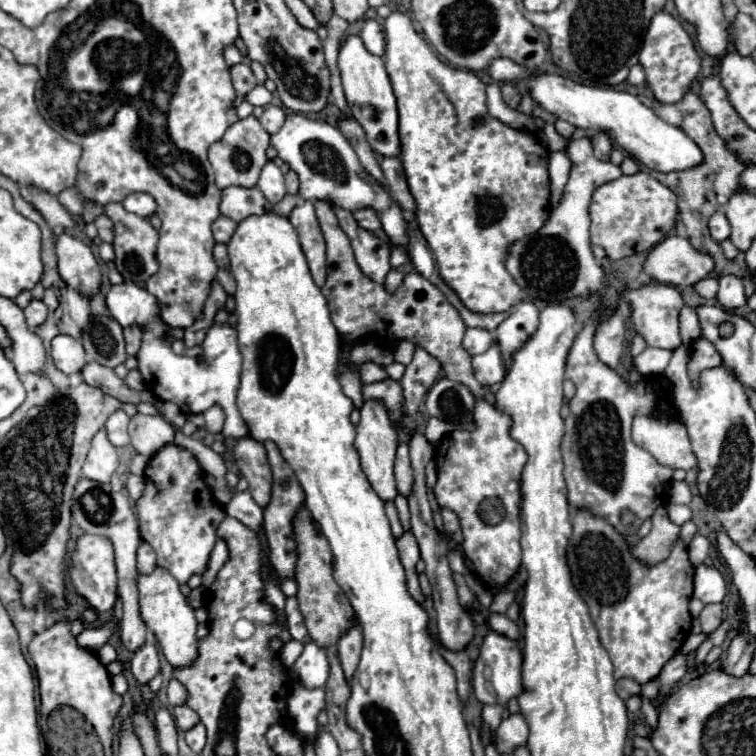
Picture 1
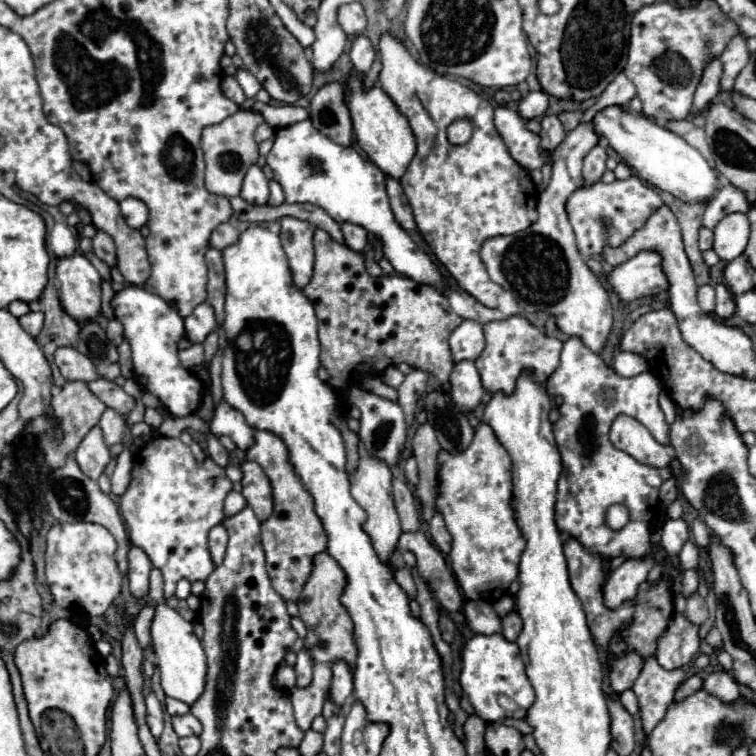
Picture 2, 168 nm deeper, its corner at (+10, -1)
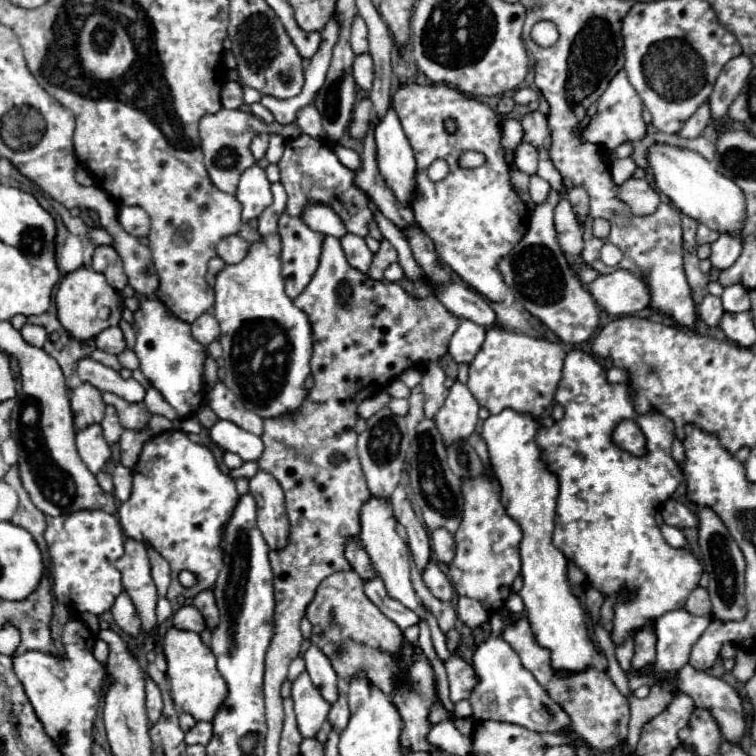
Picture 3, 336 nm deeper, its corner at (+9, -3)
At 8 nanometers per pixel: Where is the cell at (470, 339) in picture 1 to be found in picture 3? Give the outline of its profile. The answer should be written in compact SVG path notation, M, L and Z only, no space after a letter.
M461 321L449 343L451 359L457 363L471 363L485 341L485 333L487 333L485 327L473 321Z

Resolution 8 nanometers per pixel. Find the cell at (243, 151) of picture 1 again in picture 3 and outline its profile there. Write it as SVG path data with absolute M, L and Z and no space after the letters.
M219 109L215 115L203 115L203 119L199 123L201 149L205 155L207 173L209 173L211 181L215 183L215 187L219 187L225 193L237 191L237 183L239 183L241 173L255 163L255 159L249 151L249 143L257 133L279 134L284 139L294 139L301 135L301 130L294 123L281 125L274 121L270 125L265 125L255 115L251 115L249 111L241 111L241 109L235 109L235 111Z

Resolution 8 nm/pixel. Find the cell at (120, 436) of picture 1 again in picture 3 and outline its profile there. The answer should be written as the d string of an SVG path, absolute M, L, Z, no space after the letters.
M107 405L107 411L105 411L105 419L101 421L101 427L103 427L103 435L107 439L107 443L117 443L121 433L123 433L123 427L117 419L117 411L113 409L113 405Z

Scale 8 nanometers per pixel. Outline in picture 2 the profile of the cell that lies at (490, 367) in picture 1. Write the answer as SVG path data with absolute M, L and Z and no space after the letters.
M460 361L454 365L452 377L450 377L452 389L448 395L452 397L452 401L462 409L476 409L482 395L484 395L484 387L480 381L480 373L476 371L474 361Z

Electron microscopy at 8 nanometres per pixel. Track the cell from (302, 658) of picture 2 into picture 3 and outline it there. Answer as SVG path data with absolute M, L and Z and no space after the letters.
M303 671L293 681L291 697L295 701L295 715L297 715L297 727L303 737L315 737L315 733L321 729L321 725L327 719L327 713L331 709L331 703L327 703L319 689L309 679L309 673Z

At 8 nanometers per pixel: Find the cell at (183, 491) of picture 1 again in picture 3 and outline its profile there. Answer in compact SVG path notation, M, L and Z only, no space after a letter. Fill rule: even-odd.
M165 431L157 437L151 437L141 451L139 463L133 471L133 493L131 497L119 505L119 521L127 537L153 545L171 565L171 587L167 591L167 599L173 601L175 597L183 595L193 599L197 593L211 589L223 565L223 549L221 549L221 535L223 525L231 519L231 513L239 501L239 493L235 489L235 481L229 475L219 471L219 465L213 453L205 445L197 445L189 439L183 431ZM179 571L191 571L197 575L197 585L191 589L181 589L177 575Z

